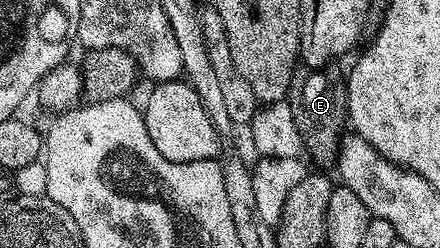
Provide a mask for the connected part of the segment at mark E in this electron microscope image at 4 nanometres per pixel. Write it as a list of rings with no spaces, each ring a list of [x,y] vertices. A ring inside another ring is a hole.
[[[329,65],[324,69],[310,70],[309,76],[302,81],[301,88],[299,83],[299,86],[290,90],[287,96],[291,117],[295,117],[295,125],[299,125],[304,154],[309,154],[321,169],[329,169],[336,164],[337,148],[341,146],[343,132],[346,130],[344,127],[347,127],[349,117],[347,79],[335,68],[336,66]]]

